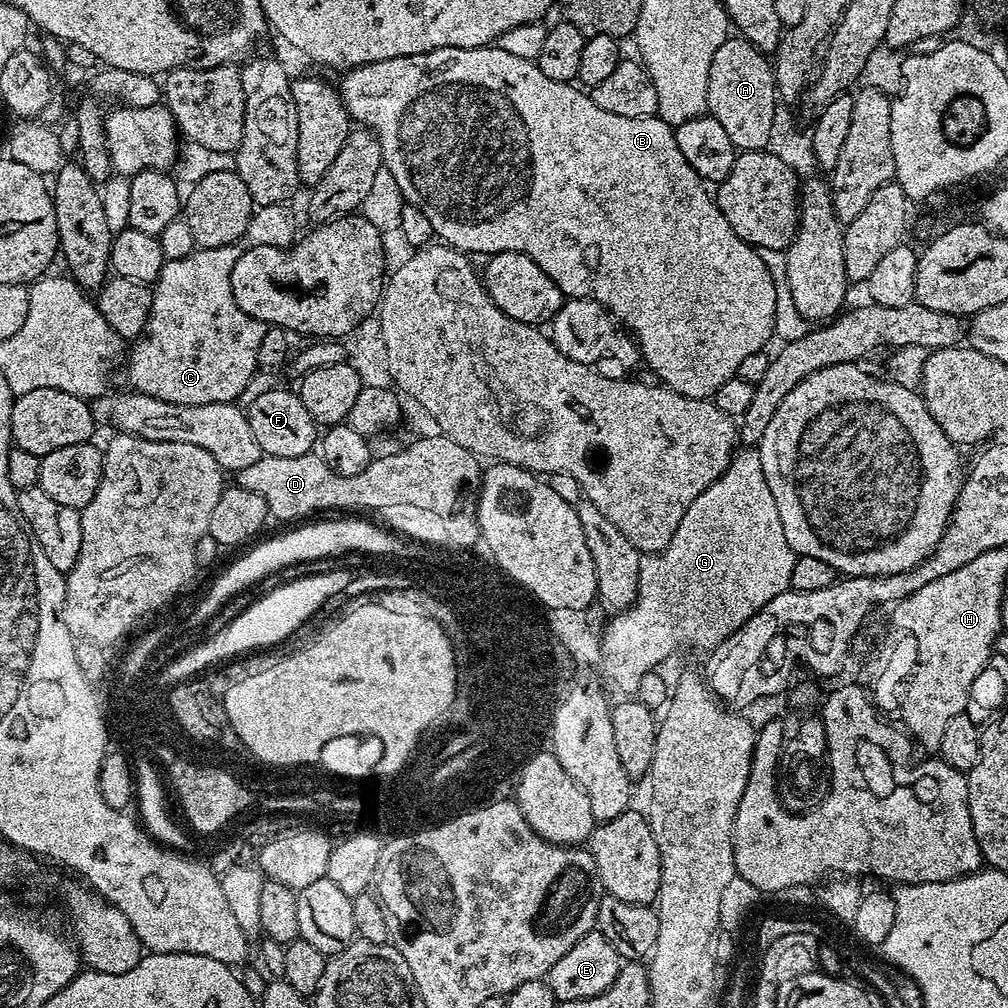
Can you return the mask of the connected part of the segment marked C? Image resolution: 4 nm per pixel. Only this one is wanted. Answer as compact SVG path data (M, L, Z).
M237 242L217 248L197 248L186 258L164 261L152 288L148 327L131 345L132 353L128 356L128 380L132 383L129 385L135 391L175 404L231 404L241 399L239 396L247 390L252 375L257 375L258 346L266 327L263 320L255 320L240 309L230 290L234 262L238 262L244 250L245 245Z

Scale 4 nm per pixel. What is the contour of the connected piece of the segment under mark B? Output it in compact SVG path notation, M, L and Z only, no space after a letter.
M498 46L435 48L422 54L386 58L382 62L349 68L341 76L344 77L338 83L338 91L349 117L378 138L382 146L383 168L394 174L394 182L398 182L398 190L402 190L405 201L418 206L418 210L430 218L433 233L443 243L465 254L517 252L526 254L526 258L534 258L565 298L598 302L634 334L643 363L648 363L649 370L657 376L653 377L663 387L695 400L715 397L718 386L736 376L743 360L750 358L750 354L765 351L764 343L773 339L775 286L766 262L762 262L757 249L730 230L730 222L726 222L709 185L701 180L694 166L686 162L682 150L678 150L673 125L659 116L622 118L622 114L609 114L602 110L602 106L594 106L591 95L575 83L554 82L546 78L533 61L506 54L506 50Z

